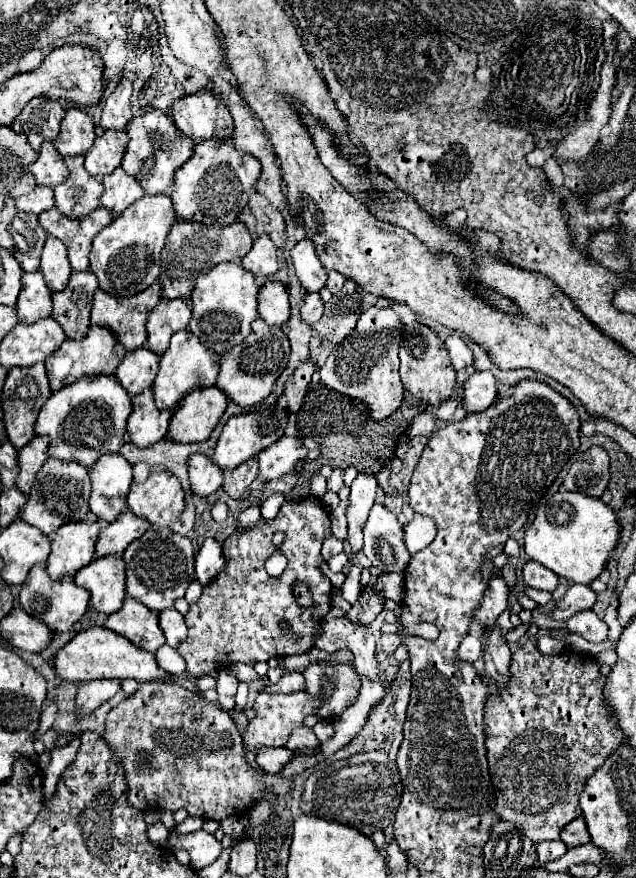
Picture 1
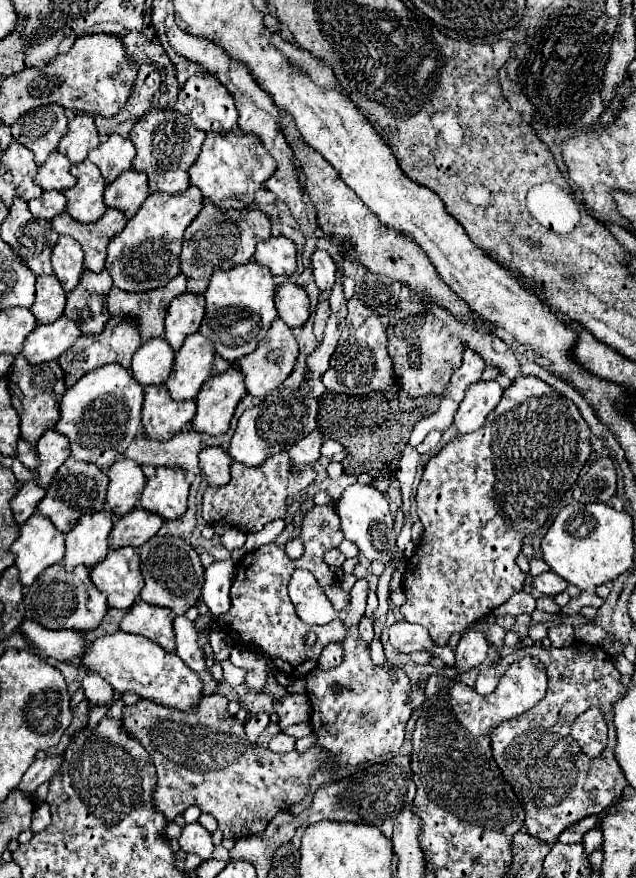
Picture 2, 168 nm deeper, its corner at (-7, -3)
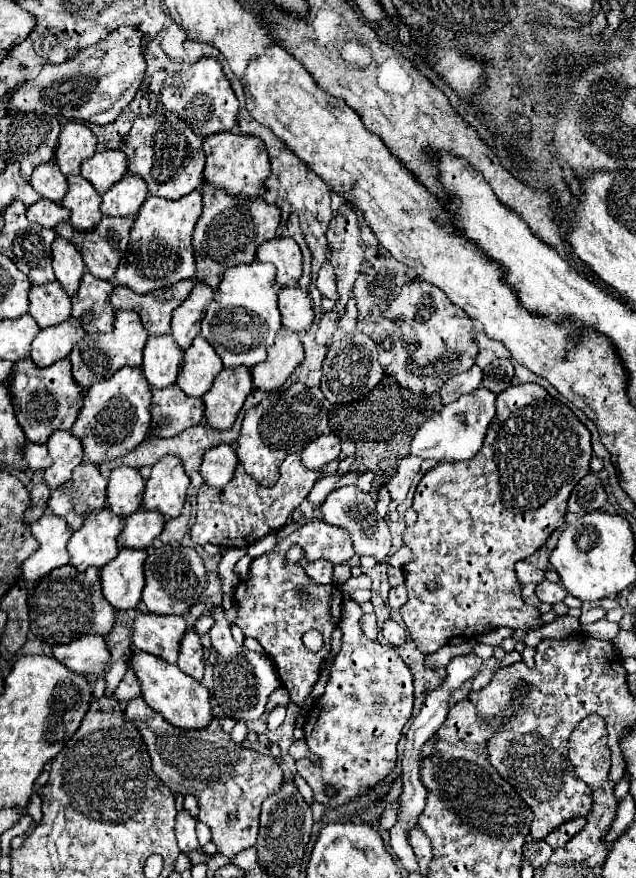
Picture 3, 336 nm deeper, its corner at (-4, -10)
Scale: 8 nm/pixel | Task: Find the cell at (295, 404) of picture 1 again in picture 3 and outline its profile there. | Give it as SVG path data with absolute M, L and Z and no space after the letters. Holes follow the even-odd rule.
M341 207L339 215L331 219L327 229L327 241L331 247L329 263L333 265L337 275L337 309L339 313L343 313L363 259L361 229L355 213L349 207Z

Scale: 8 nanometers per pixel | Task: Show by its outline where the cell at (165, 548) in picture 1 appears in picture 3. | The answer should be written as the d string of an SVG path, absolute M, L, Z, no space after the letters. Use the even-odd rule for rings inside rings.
M159 545L145 559L145 589L143 603L149 613L157 615L185 615L193 605L201 601L201 593L205 591L205 567L201 555L191 547L169 547Z

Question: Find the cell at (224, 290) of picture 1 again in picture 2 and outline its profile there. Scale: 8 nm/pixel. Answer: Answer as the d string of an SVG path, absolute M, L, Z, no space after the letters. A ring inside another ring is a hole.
M250 260L246 264L238 264L230 270L220 270L212 274L210 286L204 292L206 298L206 314L200 326L200 332L214 342L216 352L230 364L238 362L242 356L254 352L258 342L262 340L262 332L266 336L270 324L278 318L274 308L274 292L276 280L270 268Z

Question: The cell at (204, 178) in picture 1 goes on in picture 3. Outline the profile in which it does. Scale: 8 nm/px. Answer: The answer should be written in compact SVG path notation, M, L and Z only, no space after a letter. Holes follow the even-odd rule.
M217 133L205 137L203 141L205 151L205 169L203 179L205 183L219 187L229 195L243 195L243 197L257 197L259 189L265 185L269 177L269 157L265 151L265 143L255 135L235 135L235 133Z

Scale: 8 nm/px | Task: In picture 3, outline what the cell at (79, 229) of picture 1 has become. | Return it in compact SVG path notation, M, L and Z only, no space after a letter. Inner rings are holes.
M103 217L95 231L79 233L69 223L61 223L61 225L55 227L55 233L59 237L71 241L75 247L79 247L79 251L83 255L83 261L85 261L85 265L87 265L87 269L89 269L91 275L95 275L97 279L109 281L115 275L115 267L119 265L121 253L129 245L129 229L131 229L131 225L133 225L131 217Z

